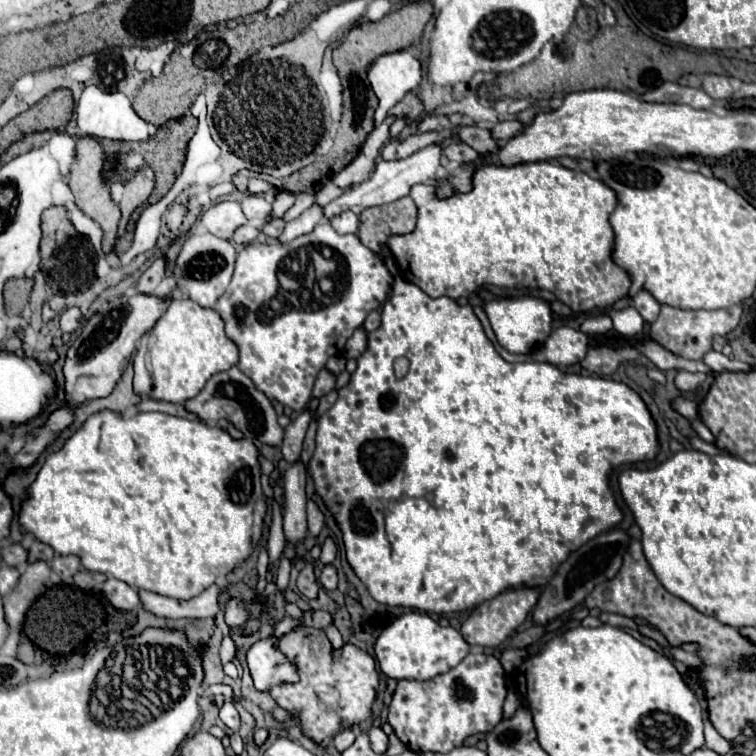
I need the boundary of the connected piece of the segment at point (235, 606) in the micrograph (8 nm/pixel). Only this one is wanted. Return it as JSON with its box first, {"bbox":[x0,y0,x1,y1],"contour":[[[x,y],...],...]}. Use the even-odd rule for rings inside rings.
{"bbox":[225,600,249,628],"contour":[[[231,600],[231,602],[227,604],[227,610],[225,610],[225,622],[227,622],[231,628],[243,626],[247,618],[249,618],[247,606],[241,606],[237,600]]]}

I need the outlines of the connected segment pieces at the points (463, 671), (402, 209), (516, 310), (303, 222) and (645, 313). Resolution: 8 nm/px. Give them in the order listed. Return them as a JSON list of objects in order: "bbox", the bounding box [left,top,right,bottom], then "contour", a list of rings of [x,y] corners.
[{"bbox":[387,654,505,754],"contour":[[[467,654],[455,668],[431,680],[399,680],[387,720],[409,750],[419,754],[447,754],[459,748],[465,738],[477,732],[489,732],[501,722],[505,694],[501,662],[493,654]]]},{"bbox":[357,196,417,274],"contour":[[[405,196],[391,204],[363,210],[359,214],[357,238],[361,240],[363,246],[367,246],[369,250],[373,250],[377,256],[383,258],[383,262],[391,274],[397,274],[399,270],[397,270],[395,258],[391,254],[385,258],[383,248],[389,246],[387,244],[389,236],[411,234],[415,230],[415,220],[417,220],[415,202],[409,196]]]},{"bbox":[485,298,551,354],"contour":[[[515,298],[515,300],[493,300],[485,304],[485,312],[489,316],[491,328],[499,340],[499,344],[511,354],[527,354],[541,348],[547,332],[551,330],[551,308],[549,302],[537,298]]]},{"bbox":[279,206,323,244],"contour":[[[311,206],[311,208],[305,210],[297,220],[287,222],[283,234],[279,236],[279,242],[287,244],[287,242],[295,240],[297,236],[309,234],[309,232],[311,232],[319,222],[321,222],[321,216],[323,216],[323,208],[321,208],[321,206]]]},{"bbox":[633,290,661,322],"contour":[[[639,290],[639,292],[633,296],[633,306],[635,306],[635,310],[643,316],[645,322],[653,322],[655,316],[659,314],[659,308],[661,308],[661,304],[659,304],[647,290]]]}]

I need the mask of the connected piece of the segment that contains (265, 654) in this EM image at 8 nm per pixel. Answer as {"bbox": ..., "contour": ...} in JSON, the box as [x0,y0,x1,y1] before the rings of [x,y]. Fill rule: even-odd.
{"bbox":[247,638,295,690],"contour":[[[275,638],[259,640],[247,652],[247,664],[255,682],[255,688],[269,690],[281,682],[295,682],[295,666],[277,650]]]}

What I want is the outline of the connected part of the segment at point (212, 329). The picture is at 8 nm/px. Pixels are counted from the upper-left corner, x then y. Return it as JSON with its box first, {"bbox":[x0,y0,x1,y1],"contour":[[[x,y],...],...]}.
{"bbox":[135,298,239,404],"contour":[[[177,298],[167,312],[149,330],[135,352],[135,392],[157,400],[181,404],[203,388],[203,384],[217,372],[229,370],[239,362],[237,344],[225,334],[223,318],[217,310],[203,308],[191,298]]]}

